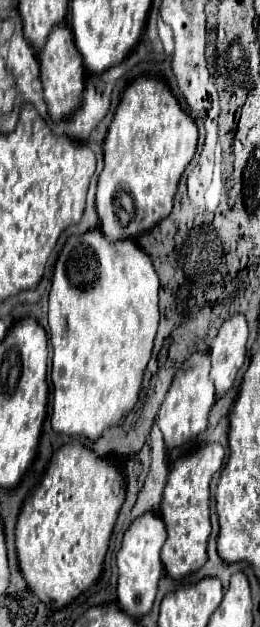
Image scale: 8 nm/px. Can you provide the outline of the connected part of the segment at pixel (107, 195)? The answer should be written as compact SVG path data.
M139 76L121 94L105 136L105 164L97 180L97 214L107 240L135 238L161 222L173 208L177 184L197 148L197 126L181 110L169 86Z

